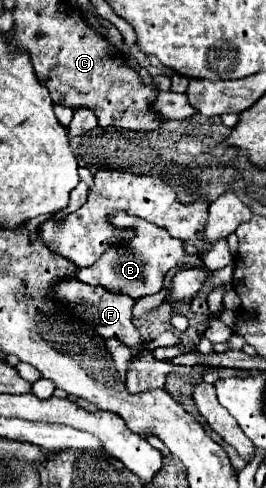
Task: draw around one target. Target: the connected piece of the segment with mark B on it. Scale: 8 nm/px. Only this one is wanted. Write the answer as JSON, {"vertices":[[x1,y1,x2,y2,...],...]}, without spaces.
{"vertices":[[120,211,110,215,110,223,114,223,114,227,130,227,134,235,126,243,118,243,118,247,110,247,110,251,106,251,106,255,102,255,102,259,98,259,94,267,80,269,76,275,78,281,106,287,108,291,124,293,124,295,130,295,132,299,140,299,146,295,154,295,162,289,162,277,166,275,168,269,176,267,178,263,194,263,194,265,200,263,198,255,184,253,182,241,170,237,166,229,154,227,154,223,150,221,124,215,124,211]]}

